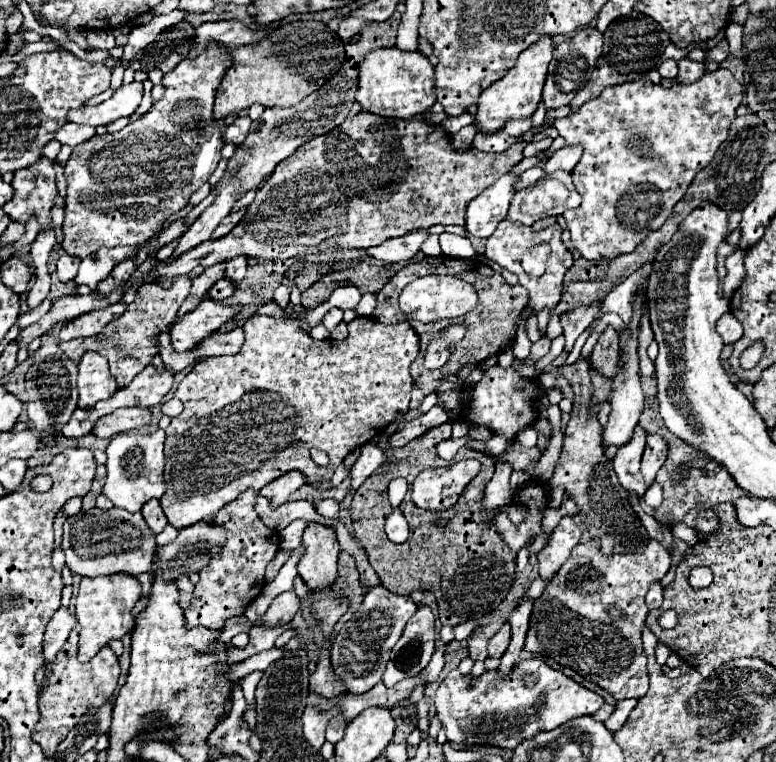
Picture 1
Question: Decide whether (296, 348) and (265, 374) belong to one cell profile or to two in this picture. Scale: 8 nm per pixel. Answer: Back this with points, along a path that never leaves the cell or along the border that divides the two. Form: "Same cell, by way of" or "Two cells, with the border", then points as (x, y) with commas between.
Same cell, by way of (288, 353), (270, 373)

